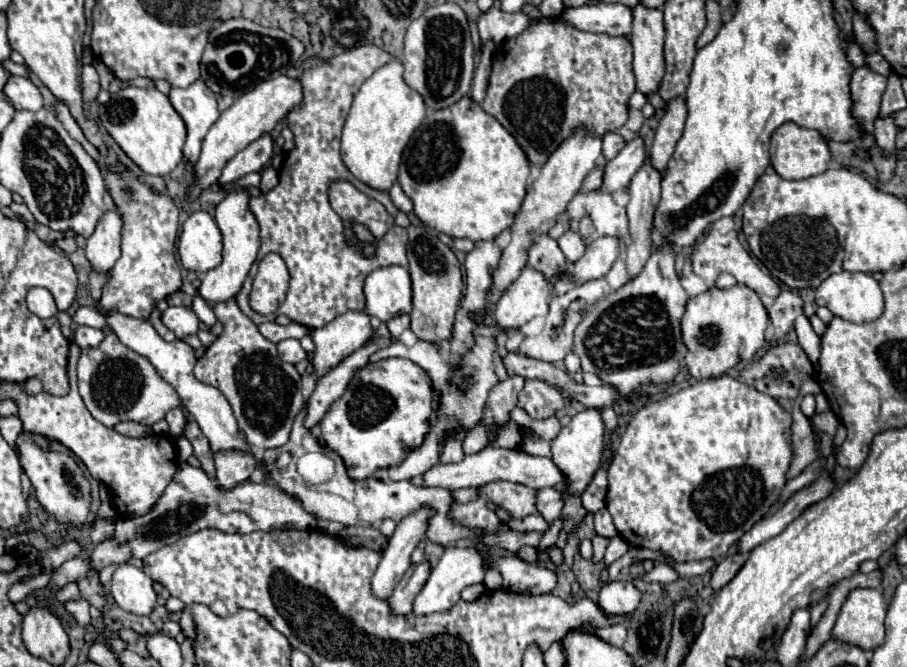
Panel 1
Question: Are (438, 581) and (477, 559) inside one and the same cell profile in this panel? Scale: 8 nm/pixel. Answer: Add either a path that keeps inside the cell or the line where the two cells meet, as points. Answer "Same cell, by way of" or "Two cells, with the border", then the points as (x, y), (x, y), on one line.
Same cell, by way of (457, 571)

